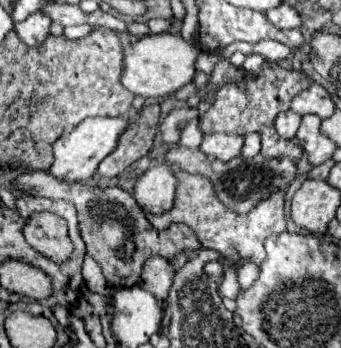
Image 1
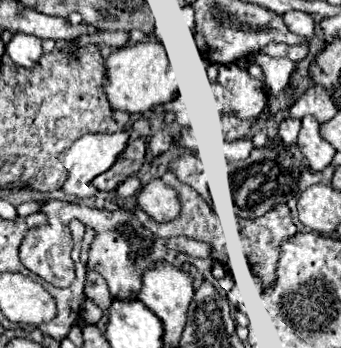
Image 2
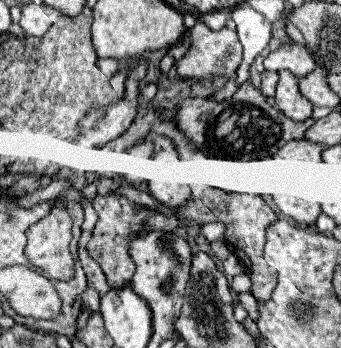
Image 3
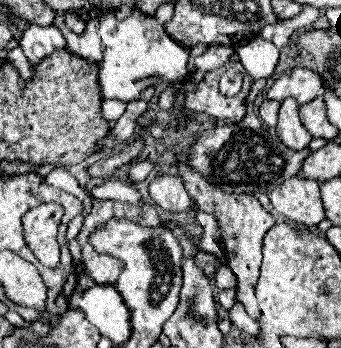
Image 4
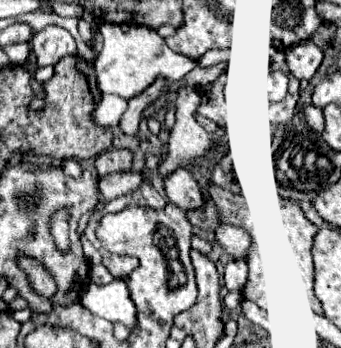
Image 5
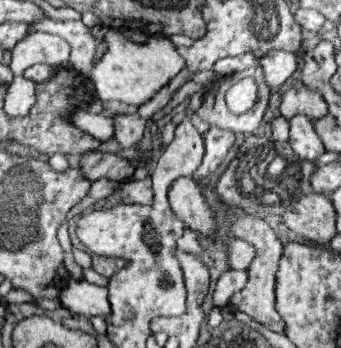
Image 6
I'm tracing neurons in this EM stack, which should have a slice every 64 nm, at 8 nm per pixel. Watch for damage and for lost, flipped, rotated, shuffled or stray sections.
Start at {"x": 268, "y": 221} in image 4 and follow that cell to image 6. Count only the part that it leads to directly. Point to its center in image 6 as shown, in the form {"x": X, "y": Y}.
{"x": 257, "y": 299}

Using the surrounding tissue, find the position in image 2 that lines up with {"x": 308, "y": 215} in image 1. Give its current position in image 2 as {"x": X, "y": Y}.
{"x": 317, "y": 215}

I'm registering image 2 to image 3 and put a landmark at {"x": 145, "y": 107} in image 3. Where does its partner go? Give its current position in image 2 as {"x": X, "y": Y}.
{"x": 153, "y": 156}

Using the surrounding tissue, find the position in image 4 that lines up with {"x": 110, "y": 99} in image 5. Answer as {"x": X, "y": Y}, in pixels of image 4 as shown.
{"x": 107, "y": 102}

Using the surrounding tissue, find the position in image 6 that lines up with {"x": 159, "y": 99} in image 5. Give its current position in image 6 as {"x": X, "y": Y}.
{"x": 166, "y": 106}

